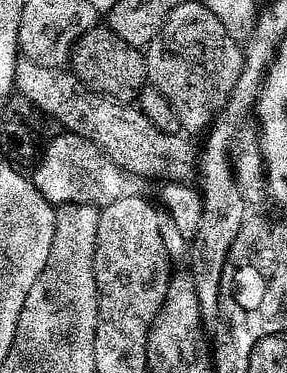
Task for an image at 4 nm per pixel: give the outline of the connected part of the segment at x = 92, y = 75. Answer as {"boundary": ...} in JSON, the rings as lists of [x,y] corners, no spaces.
{"boundary":[[[107,26],[95,27],[75,43],[69,68],[84,89],[120,102],[134,101],[144,89],[145,81],[148,79],[144,53],[117,38],[117,34]]]}

